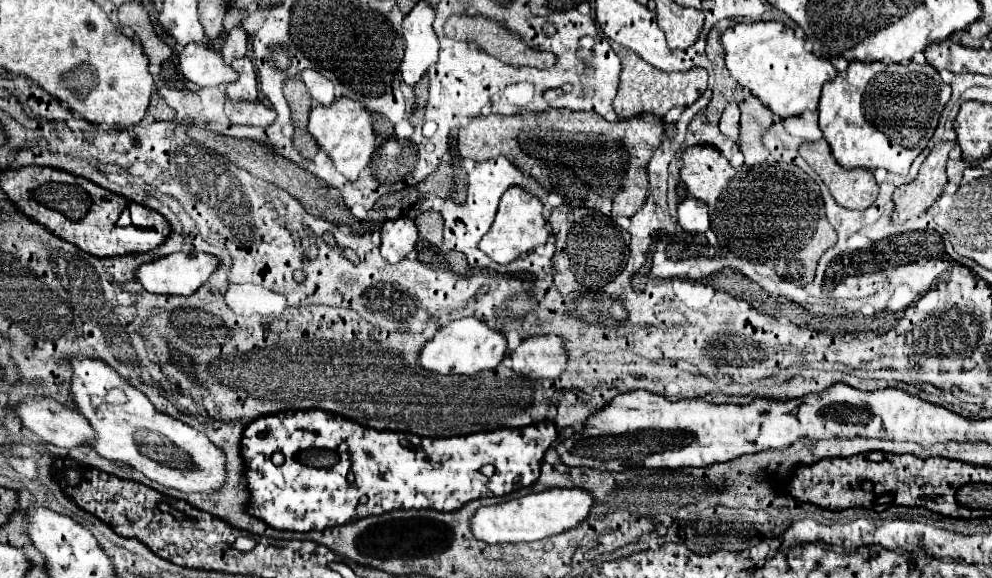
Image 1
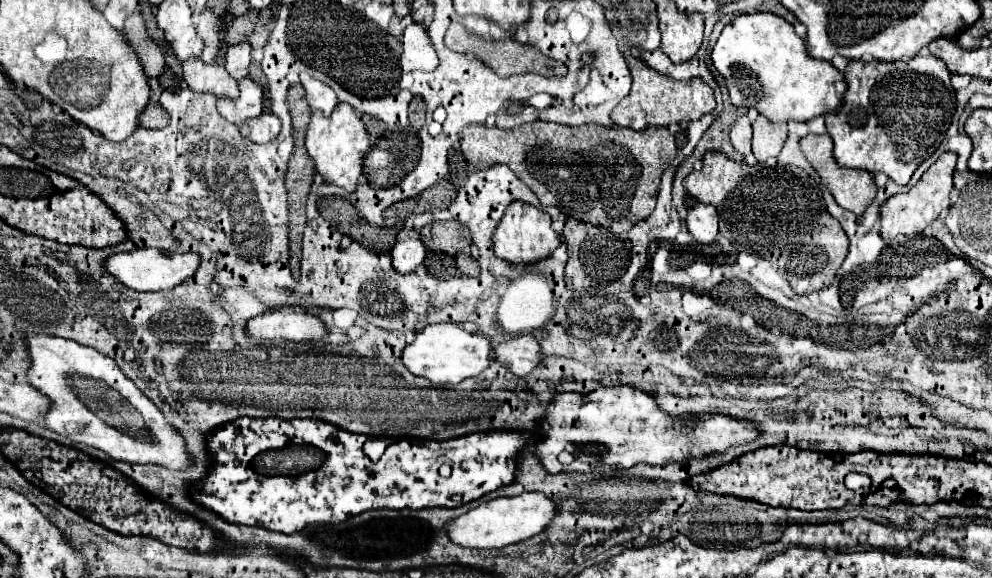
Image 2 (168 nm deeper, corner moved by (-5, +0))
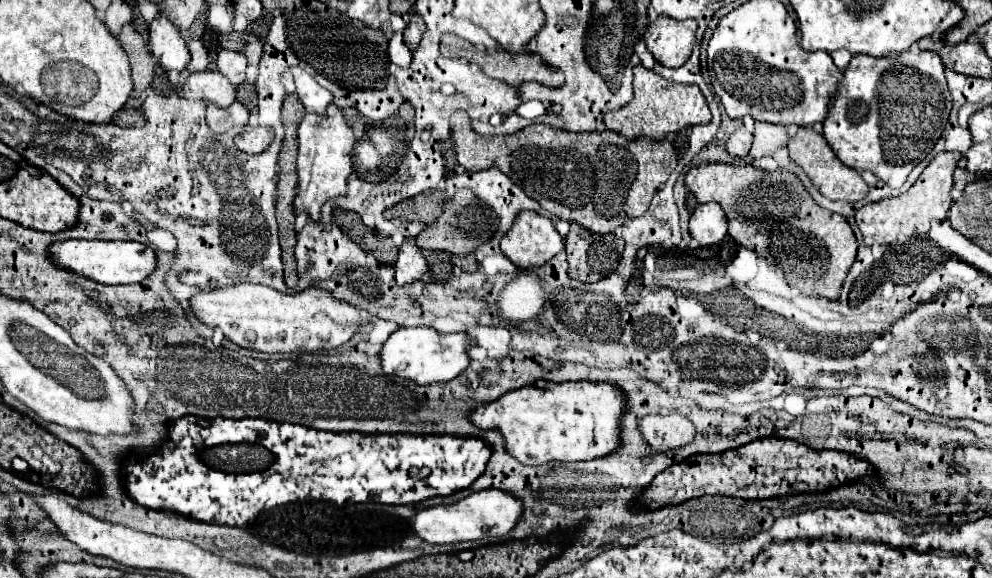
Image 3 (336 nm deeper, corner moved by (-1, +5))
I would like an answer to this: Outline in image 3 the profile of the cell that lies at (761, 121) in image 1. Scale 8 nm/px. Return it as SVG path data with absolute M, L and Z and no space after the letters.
M756 122L750 156L752 158L762 158L766 154L774 154L776 148L780 148L786 140L788 140L788 136L786 136L784 126L768 124L768 122Z

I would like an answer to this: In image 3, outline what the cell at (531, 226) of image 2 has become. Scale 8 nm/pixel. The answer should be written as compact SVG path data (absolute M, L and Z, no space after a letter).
M522 210L500 240L500 250L522 270L546 264L562 248L562 236L550 218L530 210Z

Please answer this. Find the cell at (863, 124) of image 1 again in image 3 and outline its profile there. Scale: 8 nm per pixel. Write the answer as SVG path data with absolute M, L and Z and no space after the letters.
M902 52L886 58L852 56L842 82L838 84L838 92L832 96L830 112L824 120L824 138L842 164L858 172L870 170L888 186L900 188L912 168L932 152L948 122L950 110L952 98L946 86L942 60L936 52Z

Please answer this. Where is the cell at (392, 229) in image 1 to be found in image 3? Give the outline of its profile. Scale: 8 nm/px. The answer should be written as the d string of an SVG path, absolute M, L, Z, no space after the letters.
M404 240L402 242L394 268L396 268L396 282L398 284L414 282L422 276L422 272L428 270L426 258L424 258L422 250L416 246L414 240Z

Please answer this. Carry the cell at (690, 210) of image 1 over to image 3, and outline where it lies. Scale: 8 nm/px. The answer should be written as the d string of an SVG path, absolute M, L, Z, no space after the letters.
M716 202L698 204L690 216L690 236L700 242L700 246L718 244L726 236L726 216Z

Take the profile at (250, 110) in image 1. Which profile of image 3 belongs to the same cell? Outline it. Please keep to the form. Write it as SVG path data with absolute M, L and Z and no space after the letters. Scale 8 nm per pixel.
M256 126L248 132L242 132L240 140L236 142L236 146L248 154L260 154L268 148L268 144L274 138L274 130L268 126Z

